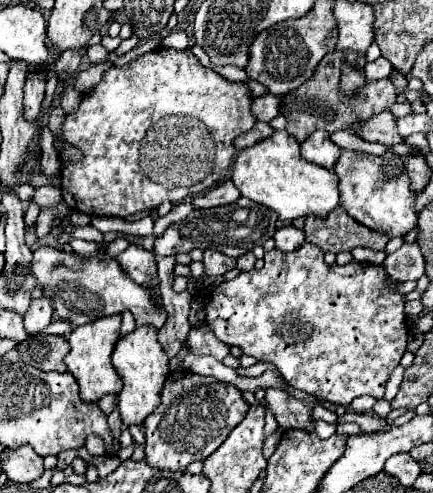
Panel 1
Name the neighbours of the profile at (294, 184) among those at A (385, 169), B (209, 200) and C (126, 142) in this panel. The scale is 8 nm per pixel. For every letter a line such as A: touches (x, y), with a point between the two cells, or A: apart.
A: touches (337, 185)
B: touches (235, 185)
C: touches (233, 161)

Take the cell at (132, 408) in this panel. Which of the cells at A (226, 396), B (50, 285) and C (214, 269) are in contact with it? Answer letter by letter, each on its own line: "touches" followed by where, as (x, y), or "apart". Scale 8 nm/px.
A: touches (159, 399)
B: touches (150, 325)
C: apart

